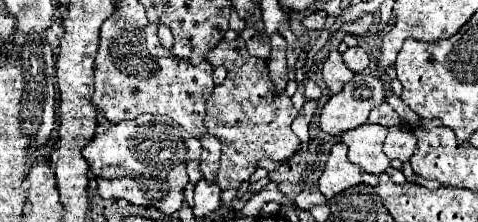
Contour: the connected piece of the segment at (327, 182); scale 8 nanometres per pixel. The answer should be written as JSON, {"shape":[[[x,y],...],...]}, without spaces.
{"shape":[[[343,142],[335,144],[331,148],[327,166],[319,178],[319,184],[317,184],[319,192],[327,200],[331,200],[335,194],[339,194],[339,192],[343,192],[343,190],[347,190],[359,182],[361,182],[361,170],[347,160],[345,144]]]}

